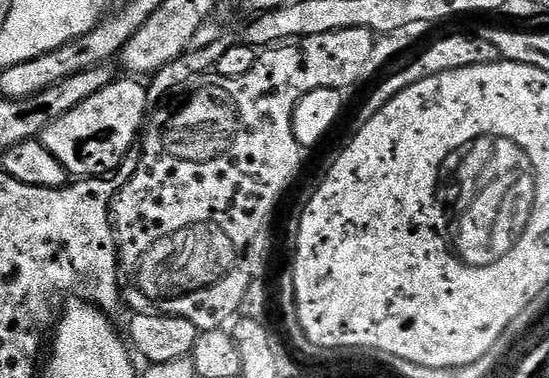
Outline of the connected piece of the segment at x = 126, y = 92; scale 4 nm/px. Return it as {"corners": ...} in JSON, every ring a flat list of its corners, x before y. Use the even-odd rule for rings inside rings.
{"corners":[[131,76,111,82,97,96,89,96,85,104,77,104,73,112,65,112,61,120,53,120,41,135,41,141,76,179,101,178,119,169,123,159,132,153,149,114,147,86]]}

